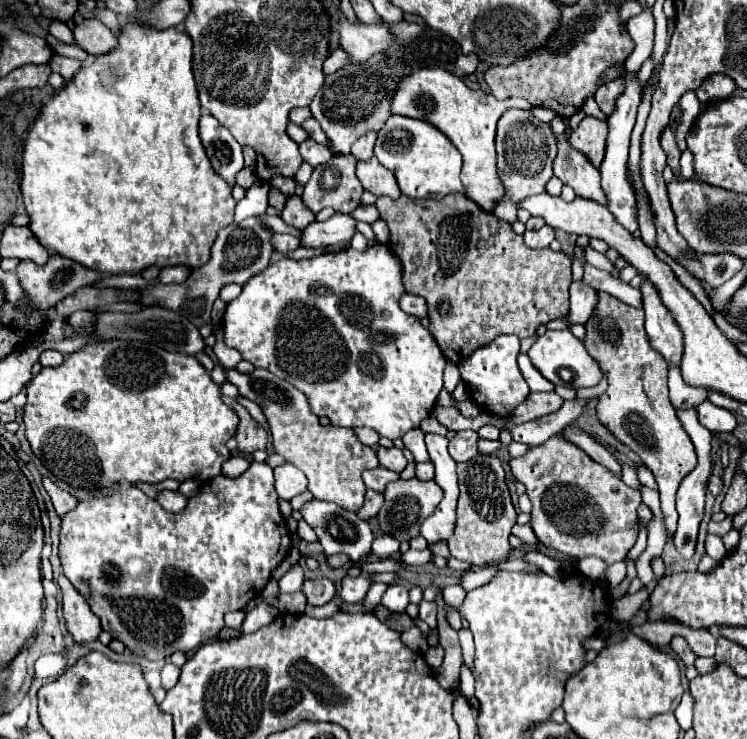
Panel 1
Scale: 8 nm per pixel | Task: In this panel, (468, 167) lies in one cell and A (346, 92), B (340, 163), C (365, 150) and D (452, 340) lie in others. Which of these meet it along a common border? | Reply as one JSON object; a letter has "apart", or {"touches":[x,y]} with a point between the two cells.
{"A":{"touches":[414,73]},"B":"apart","C":"apart","D":{"touches":[476,203]}}

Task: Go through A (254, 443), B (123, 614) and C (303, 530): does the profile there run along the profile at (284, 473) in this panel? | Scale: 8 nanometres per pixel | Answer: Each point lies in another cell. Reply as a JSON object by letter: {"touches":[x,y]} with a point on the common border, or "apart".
{"A":"apart","B":{"touches":[273,484]},"C":"apart"}

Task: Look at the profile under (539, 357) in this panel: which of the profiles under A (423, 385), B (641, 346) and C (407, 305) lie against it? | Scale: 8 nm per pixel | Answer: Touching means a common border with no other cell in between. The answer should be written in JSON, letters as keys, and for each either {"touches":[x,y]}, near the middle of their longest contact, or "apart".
{"A":"apart","B":{"touches":[592,357]},"C":"apart"}

